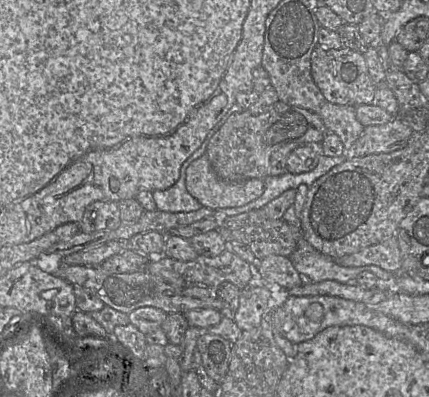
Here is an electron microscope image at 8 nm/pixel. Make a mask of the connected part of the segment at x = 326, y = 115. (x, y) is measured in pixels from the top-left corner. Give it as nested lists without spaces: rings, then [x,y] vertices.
[[[326,101],[319,109],[318,115],[327,130],[341,138],[346,153],[351,154],[354,144],[364,130],[364,126],[356,117],[356,107]]]

